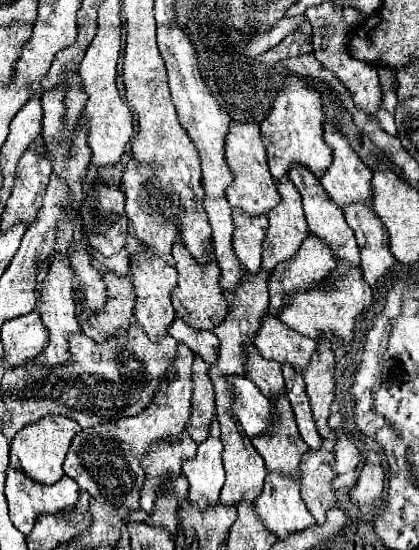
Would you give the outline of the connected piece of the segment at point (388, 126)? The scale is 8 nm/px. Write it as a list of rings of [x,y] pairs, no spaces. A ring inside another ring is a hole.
[[[380,109],[380,111],[378,111],[378,121],[380,121],[380,125],[382,125],[382,129],[384,129],[386,133],[398,135],[398,133],[396,133],[396,125],[394,125],[394,117],[392,117],[390,113],[386,113],[384,109]]]

